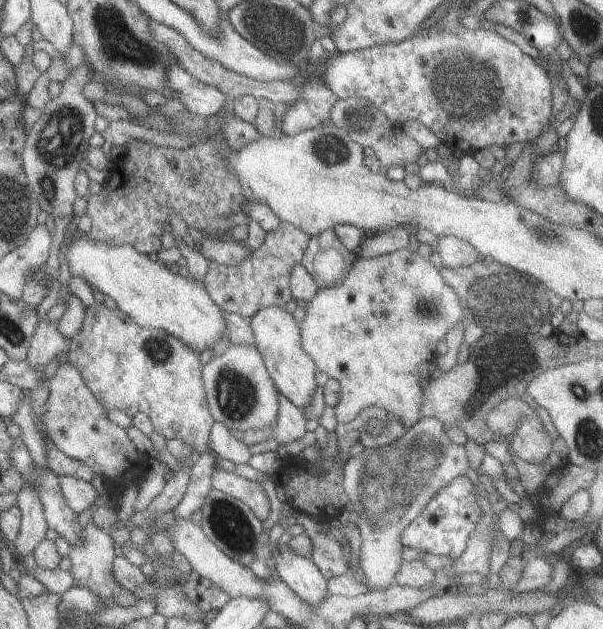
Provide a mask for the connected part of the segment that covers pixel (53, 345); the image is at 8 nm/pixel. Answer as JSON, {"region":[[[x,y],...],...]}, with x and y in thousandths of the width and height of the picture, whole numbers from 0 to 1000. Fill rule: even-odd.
{"region":[[[68,507],[51,536],[41,577],[51,587],[68,590],[85,571],[98,568],[101,558],[114,558],[114,548],[111,548],[111,539],[95,526],[95,510],[88,514],[88,510]]]}

